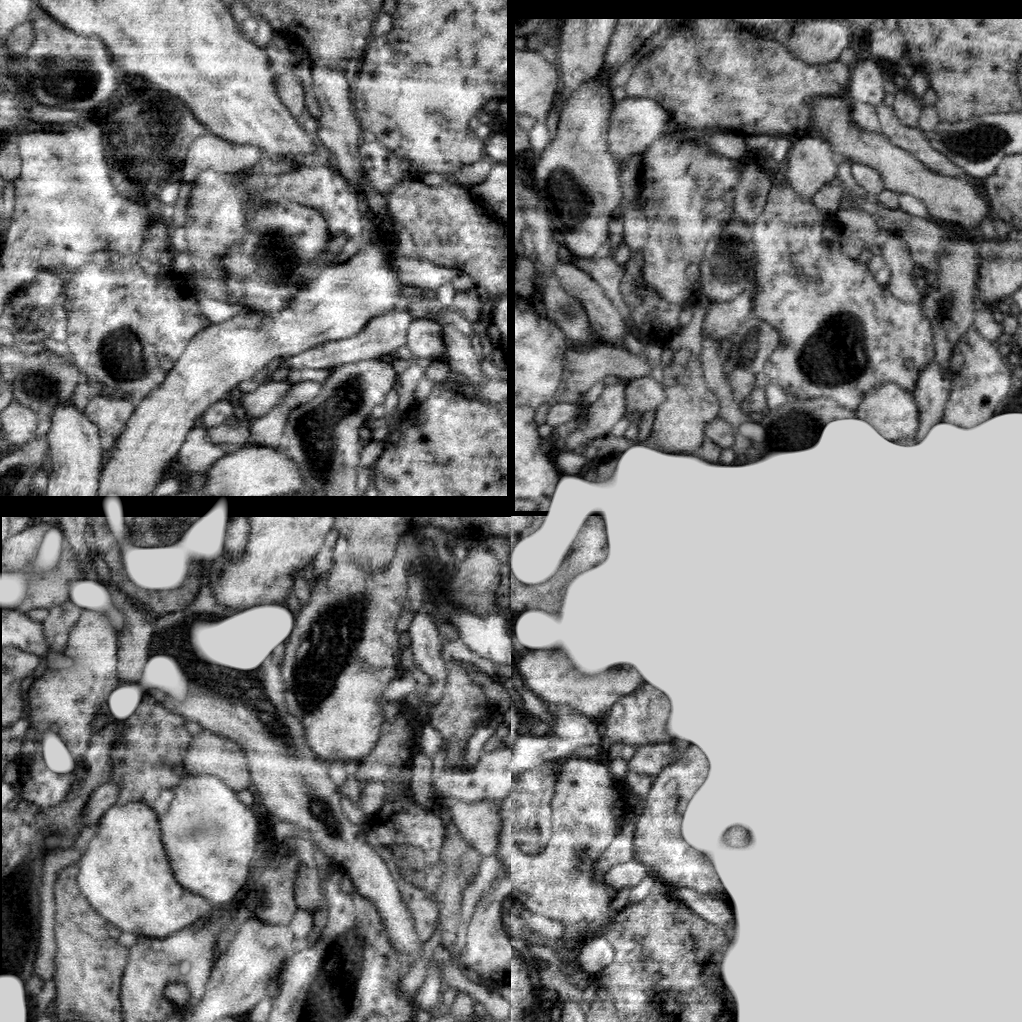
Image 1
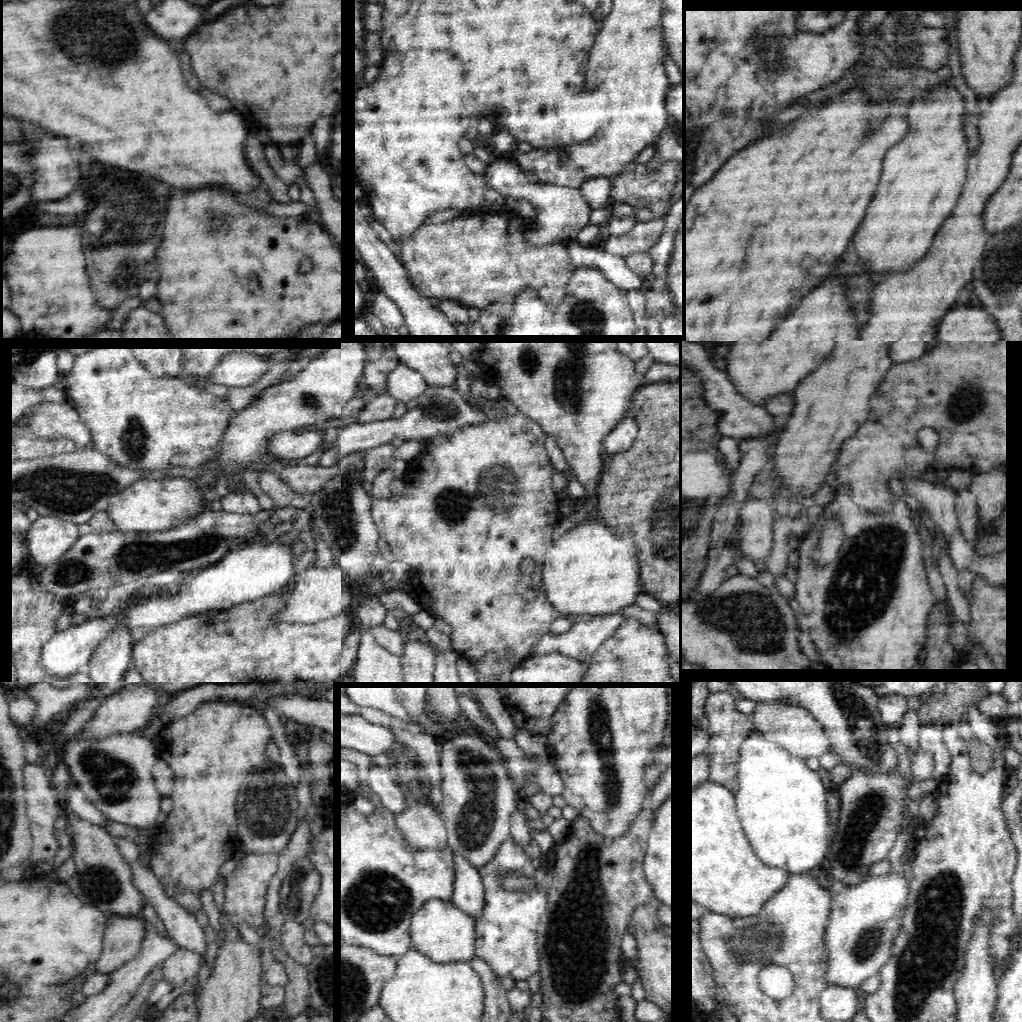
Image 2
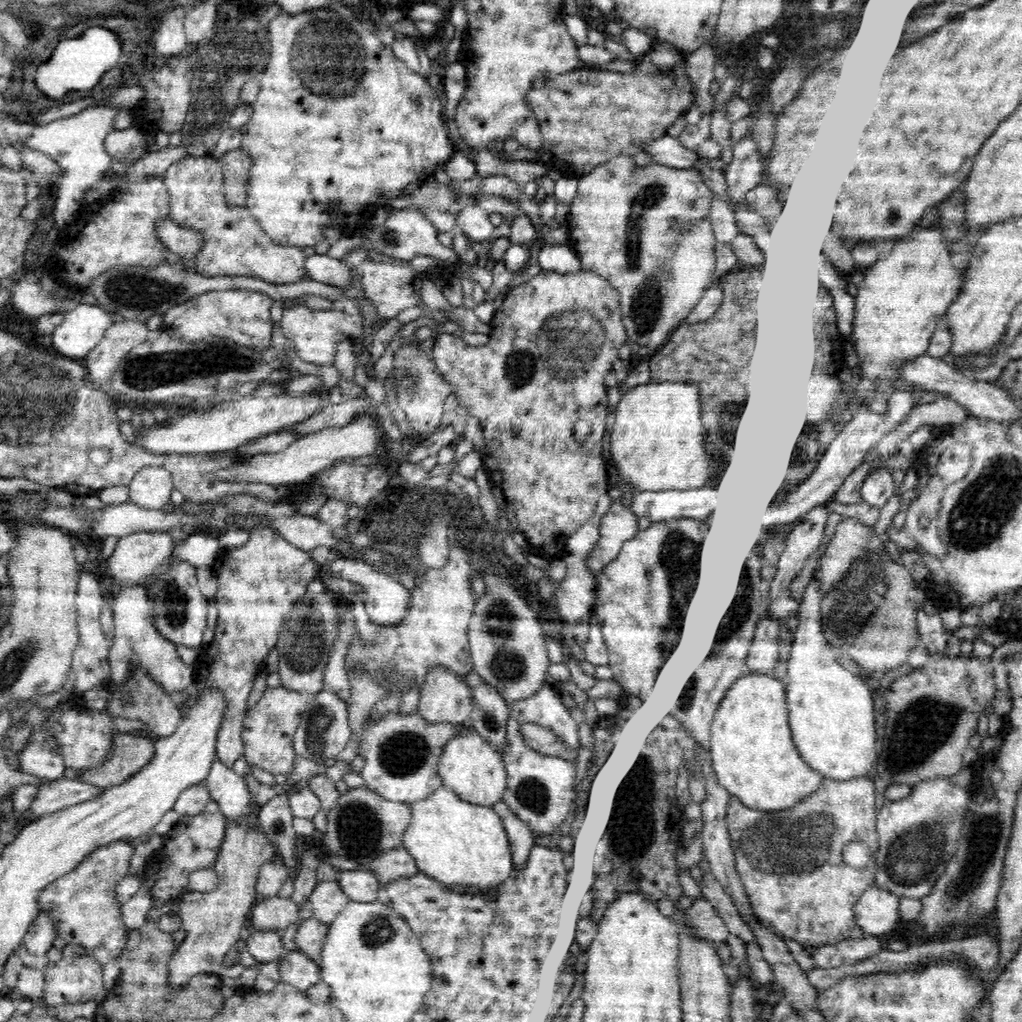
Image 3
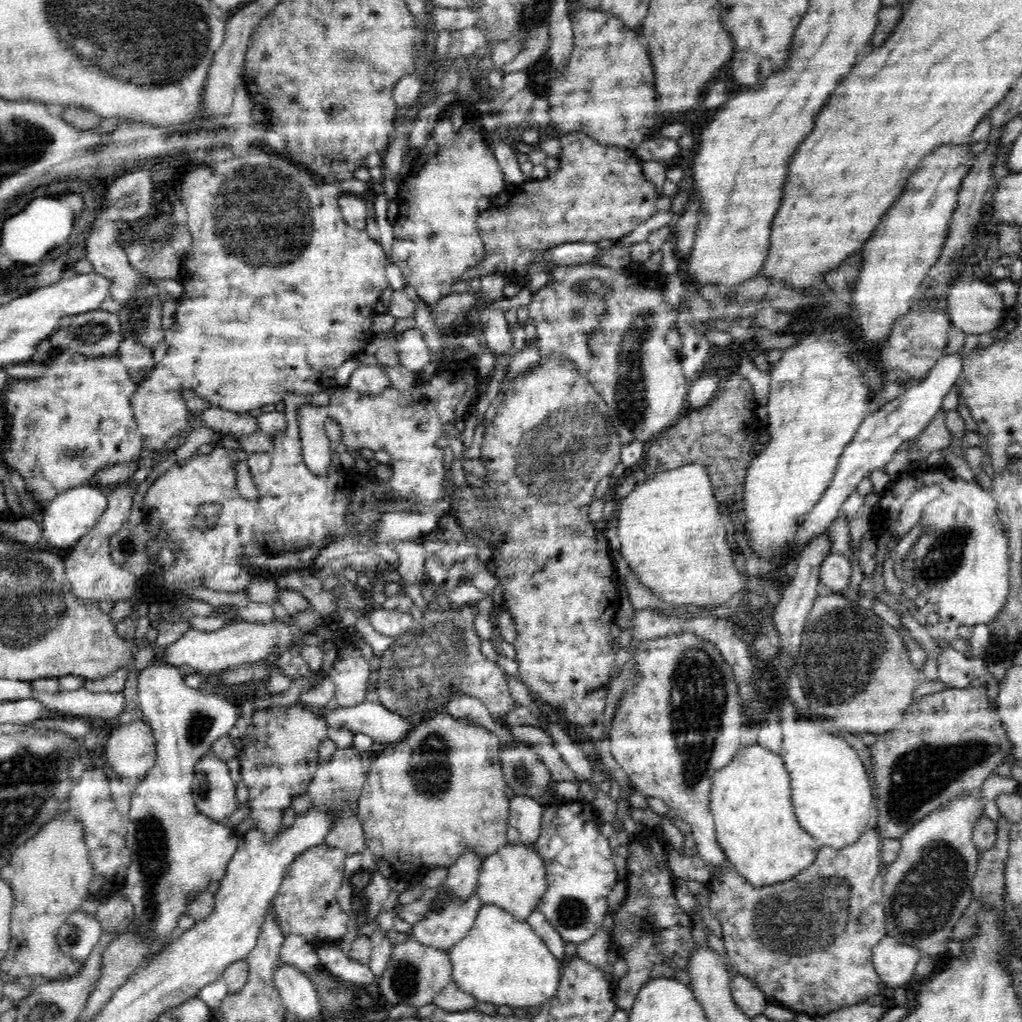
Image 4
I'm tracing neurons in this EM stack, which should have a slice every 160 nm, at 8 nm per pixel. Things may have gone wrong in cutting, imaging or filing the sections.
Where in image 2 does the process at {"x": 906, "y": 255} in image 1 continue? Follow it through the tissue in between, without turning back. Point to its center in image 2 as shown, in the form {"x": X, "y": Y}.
{"x": 423, "y": 827}

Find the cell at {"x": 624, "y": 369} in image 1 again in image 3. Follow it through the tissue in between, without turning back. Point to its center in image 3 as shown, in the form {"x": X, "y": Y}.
{"x": 130, "y": 752}

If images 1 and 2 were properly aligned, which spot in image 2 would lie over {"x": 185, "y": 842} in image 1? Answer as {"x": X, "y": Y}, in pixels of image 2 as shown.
{"x": 763, "y": 824}

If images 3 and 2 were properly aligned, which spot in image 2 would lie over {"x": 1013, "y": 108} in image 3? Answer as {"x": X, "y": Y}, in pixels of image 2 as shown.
{"x": 870, "y": 189}

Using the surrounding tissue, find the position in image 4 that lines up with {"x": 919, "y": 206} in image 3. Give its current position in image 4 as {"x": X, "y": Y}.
{"x": 833, "y": 268}

